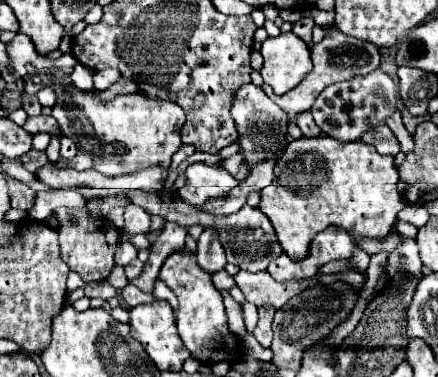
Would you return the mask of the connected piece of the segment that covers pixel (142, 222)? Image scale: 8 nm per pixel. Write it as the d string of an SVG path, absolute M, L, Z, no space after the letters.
M128 205L124 209L124 233L128 236L136 235L136 233L148 233L148 227L150 227L150 215L138 207L138 205Z

